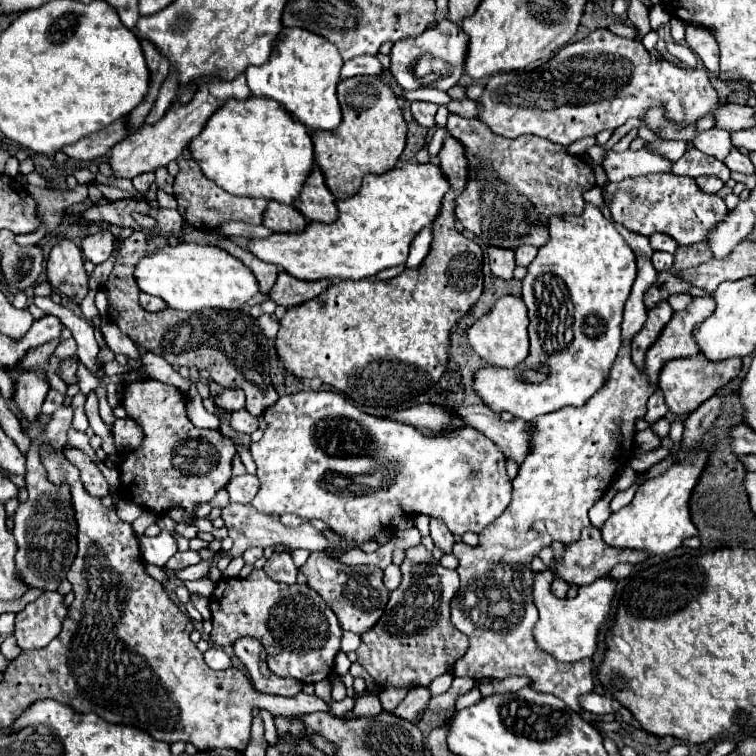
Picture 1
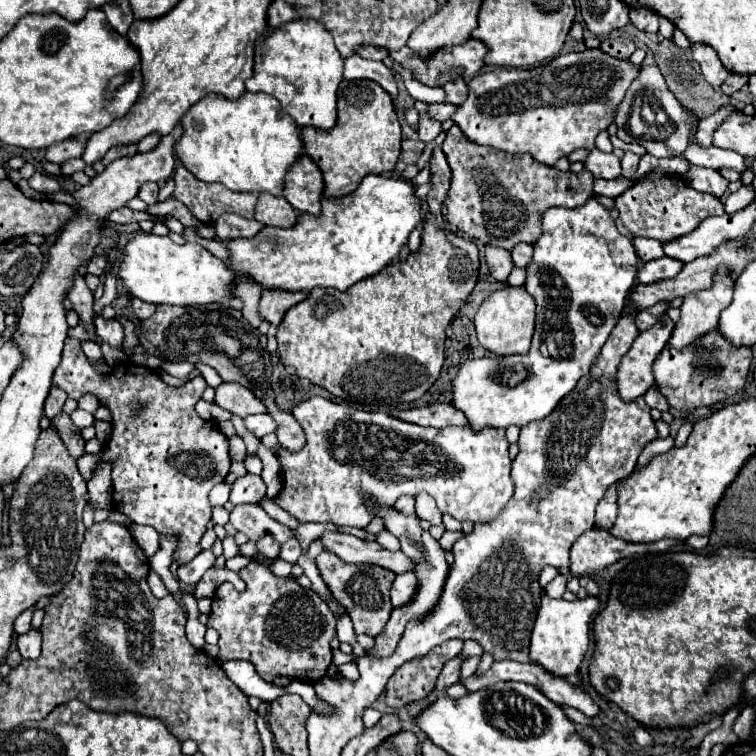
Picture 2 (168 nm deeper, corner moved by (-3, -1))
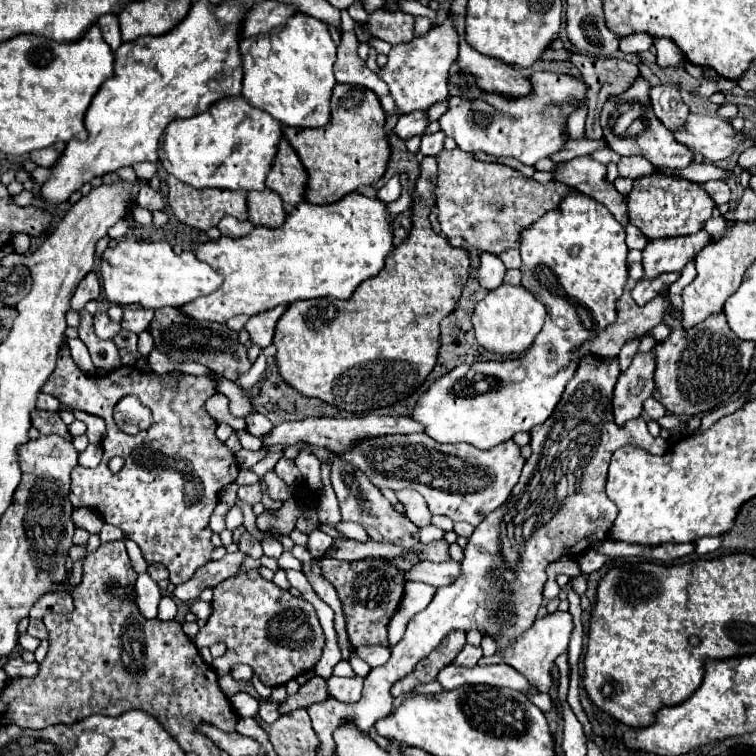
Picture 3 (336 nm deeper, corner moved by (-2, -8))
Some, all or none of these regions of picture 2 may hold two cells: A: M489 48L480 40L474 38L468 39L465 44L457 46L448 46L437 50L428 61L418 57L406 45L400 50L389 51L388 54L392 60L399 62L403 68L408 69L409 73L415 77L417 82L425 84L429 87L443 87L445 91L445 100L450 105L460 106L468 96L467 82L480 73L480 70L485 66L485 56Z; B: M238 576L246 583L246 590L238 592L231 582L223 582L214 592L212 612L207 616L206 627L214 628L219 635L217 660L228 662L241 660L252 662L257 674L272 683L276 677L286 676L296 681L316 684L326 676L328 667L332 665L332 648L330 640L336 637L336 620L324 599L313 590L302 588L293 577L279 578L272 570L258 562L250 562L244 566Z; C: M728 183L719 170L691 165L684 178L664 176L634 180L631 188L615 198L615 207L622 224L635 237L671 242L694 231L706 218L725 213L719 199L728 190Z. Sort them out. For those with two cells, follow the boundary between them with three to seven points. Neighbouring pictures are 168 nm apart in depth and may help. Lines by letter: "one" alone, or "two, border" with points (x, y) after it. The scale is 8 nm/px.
A: two, border (466, 83), (461, 77), (453, 77), (443, 87)
B: one
C: two, border (684, 177), (687, 183), (695, 189), (712, 193), (718, 199)

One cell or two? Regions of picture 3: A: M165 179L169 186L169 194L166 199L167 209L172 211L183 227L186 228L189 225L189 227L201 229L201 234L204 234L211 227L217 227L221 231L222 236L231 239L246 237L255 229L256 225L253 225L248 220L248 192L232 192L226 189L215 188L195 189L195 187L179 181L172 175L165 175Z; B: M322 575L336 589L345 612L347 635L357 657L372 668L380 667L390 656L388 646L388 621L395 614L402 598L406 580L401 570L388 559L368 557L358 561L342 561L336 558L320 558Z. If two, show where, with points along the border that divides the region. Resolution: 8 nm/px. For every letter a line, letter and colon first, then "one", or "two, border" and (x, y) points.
A: two, border (247, 220), (238, 220), (230, 214), (225, 214), (218, 221), (217, 226)
B: two, border (387, 646), (364, 644), (354, 649)

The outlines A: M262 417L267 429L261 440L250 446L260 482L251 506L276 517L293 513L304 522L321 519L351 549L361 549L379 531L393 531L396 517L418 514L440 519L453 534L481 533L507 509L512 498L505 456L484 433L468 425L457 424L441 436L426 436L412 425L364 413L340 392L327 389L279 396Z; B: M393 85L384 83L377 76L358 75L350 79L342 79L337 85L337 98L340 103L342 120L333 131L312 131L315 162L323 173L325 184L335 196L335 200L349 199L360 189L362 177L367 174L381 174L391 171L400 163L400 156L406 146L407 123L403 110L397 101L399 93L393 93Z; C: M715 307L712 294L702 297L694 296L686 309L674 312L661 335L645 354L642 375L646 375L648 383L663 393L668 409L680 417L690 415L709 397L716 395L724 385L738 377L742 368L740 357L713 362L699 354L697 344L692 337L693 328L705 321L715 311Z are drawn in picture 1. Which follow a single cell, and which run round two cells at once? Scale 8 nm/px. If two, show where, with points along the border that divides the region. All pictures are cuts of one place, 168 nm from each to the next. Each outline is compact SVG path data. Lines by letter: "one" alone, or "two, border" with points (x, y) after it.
A: one
B: one
C: two, border (698, 354), (671, 358), (667, 361), (660, 369), (657, 386)

